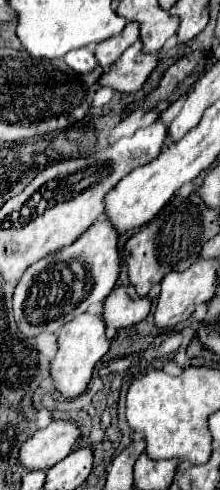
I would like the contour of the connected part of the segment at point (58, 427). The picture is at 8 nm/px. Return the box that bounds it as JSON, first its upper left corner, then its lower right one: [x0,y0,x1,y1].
[19,421,79,471]

